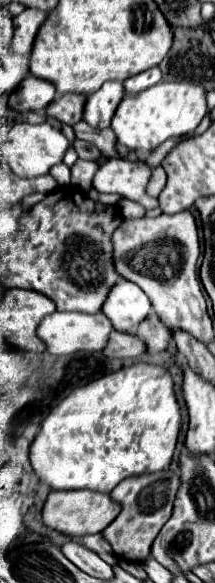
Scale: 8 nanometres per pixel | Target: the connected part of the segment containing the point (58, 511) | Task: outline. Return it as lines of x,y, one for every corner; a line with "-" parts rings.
64,490
64,492
50,492
42,510
42,520
46,526
64,532
68,536
88,536
102,532
120,514
120,510
122,506
114,502
108,494
90,490

